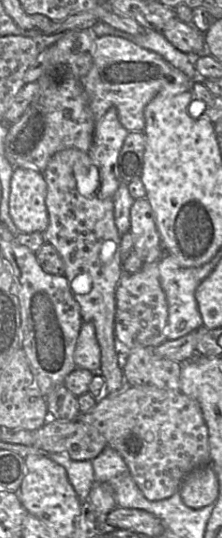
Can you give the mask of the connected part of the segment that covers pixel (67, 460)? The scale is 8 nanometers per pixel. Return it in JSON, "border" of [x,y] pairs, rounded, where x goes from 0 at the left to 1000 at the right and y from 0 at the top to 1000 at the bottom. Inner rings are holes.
{"border":[[[144,835],[144,842],[180,842],[279,864],[333,905],[356,929],[374,937],[396,929],[401,914],[428,896],[419,861],[410,855],[329,855],[288,842],[234,842],[189,835]]]}

